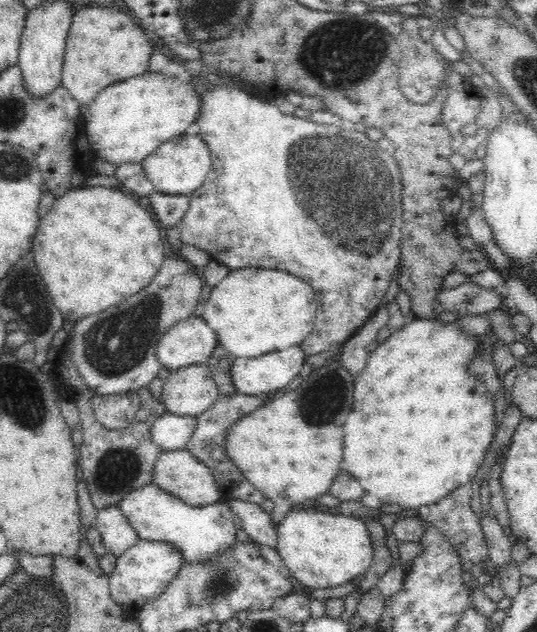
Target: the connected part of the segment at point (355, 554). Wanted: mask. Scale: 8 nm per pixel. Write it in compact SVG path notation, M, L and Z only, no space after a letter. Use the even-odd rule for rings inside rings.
M313 509L292 510L276 528L275 549L289 570L289 579L298 589L325 589L356 581L373 561L372 540L361 517L346 517L337 510L327 513Z

